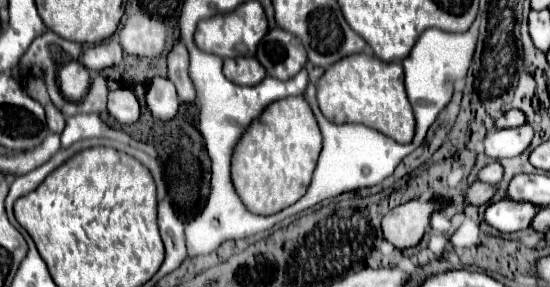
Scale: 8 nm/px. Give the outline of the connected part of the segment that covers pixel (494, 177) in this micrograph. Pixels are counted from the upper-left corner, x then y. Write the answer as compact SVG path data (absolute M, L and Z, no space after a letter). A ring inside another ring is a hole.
M490 162L488 166L484 166L478 172L478 180L486 182L486 184L496 184L502 180L502 166L498 162Z

